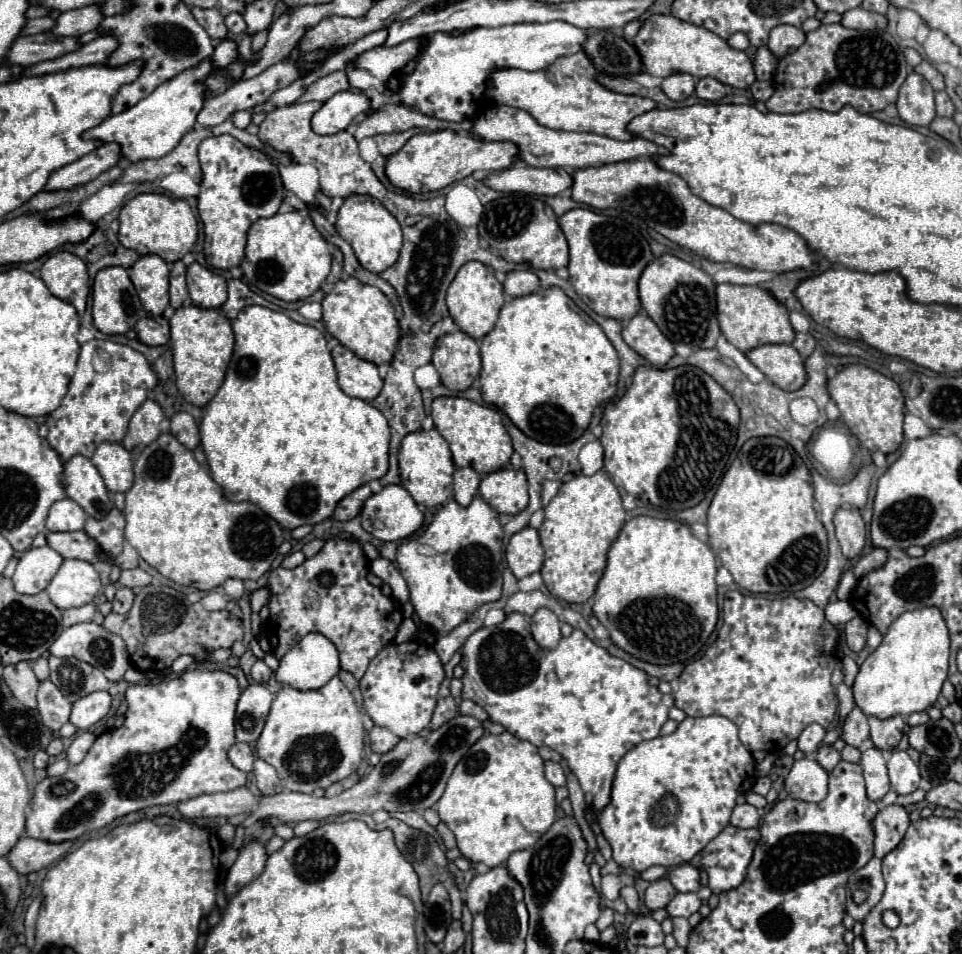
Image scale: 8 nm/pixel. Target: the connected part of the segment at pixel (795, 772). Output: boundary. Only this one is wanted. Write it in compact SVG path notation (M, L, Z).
M811 757L795 761L791 773L785 779L785 791L793 799L819 803L827 797L829 773Z

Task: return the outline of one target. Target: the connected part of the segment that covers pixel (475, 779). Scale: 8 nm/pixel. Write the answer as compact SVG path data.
M507 731L501 735L483 735L475 745L469 747L469 751L457 763L451 779L447 781L447 789L437 803L439 817L453 831L461 855L469 861L481 861L489 867L505 863L513 851L533 847L537 839L553 825L555 807L555 787L545 779L543 759L539 757L537 747L529 741L515 739Z

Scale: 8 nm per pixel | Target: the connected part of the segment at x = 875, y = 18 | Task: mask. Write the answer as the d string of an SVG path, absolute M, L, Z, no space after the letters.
M855 7L843 13L841 25L847 29L885 29L887 19L873 11L865 11L863 7Z

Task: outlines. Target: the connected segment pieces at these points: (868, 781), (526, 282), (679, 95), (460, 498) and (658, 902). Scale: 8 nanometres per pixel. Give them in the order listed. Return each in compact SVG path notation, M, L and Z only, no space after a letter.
M867 749L859 761L863 767L867 797L871 801L881 801L889 791L889 777L887 777L887 755L879 749Z
M531 269L511 271L507 273L503 289L507 297L521 297L521 295L535 293L539 289L539 277Z
M675 73L663 79L663 93L673 101L685 101L695 91L695 79L687 73Z
M471 467L457 469L453 475L453 499L461 507L467 507L471 503L471 499L477 495L479 481L481 481L481 477Z
M657 879L653 881L647 891L645 891L645 905L649 911L655 911L655 909L663 909L665 903L669 903L673 897L675 897L675 887L669 883L669 879Z

